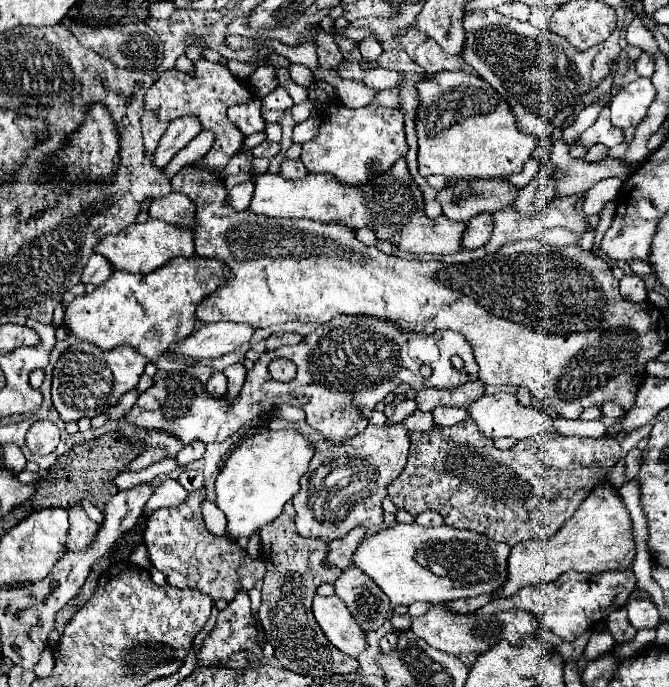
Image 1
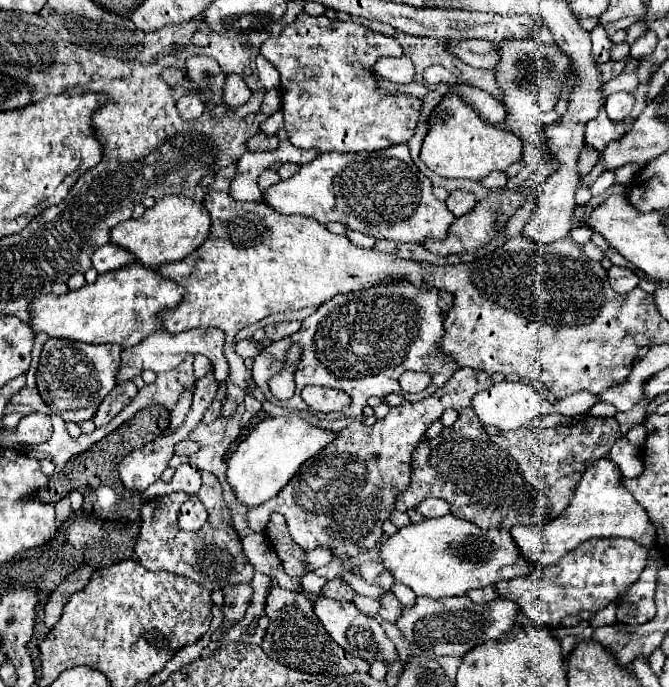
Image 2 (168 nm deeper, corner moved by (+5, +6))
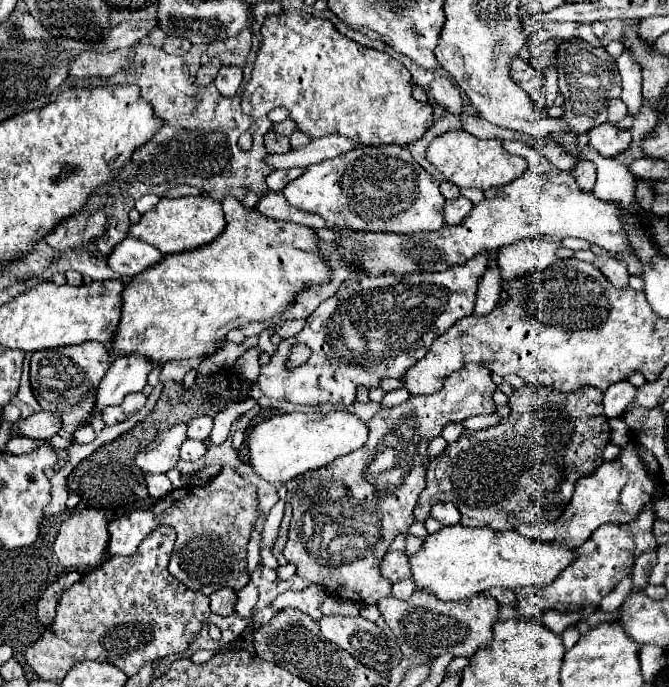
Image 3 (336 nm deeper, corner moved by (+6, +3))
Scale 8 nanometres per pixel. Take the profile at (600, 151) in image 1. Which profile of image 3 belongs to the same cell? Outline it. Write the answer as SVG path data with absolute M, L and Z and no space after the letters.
M578 160L576 168L572 170L572 176L576 178L578 186L584 192L590 192L594 188L596 182L596 172L594 172L594 164L590 164L590 160Z

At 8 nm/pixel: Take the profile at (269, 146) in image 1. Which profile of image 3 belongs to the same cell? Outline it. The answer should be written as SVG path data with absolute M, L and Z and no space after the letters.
M274 132L266 134L266 152L274 154L274 152L288 152L288 150L290 150L290 142L286 136L280 136Z

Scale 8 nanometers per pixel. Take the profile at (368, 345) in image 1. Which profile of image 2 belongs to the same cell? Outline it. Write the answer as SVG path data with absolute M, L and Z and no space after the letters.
M407 279L387 281L385 285L375 285L363 291L341 293L323 303L313 315L309 315L301 329L281 341L265 347L251 367L254 381L263 391L267 400L273 399L268 381L283 367L285 351L293 343L303 345L303 355L295 371L297 391L291 399L285 401L285 407L307 409L307 403L301 399L301 389L305 385L321 385L345 391L351 397L351 405L345 411L339 411L339 417L361 415L369 397L385 397L391 393L403 393L399 377L405 371L423 371L431 375L431 383L419 391L409 393L409 401L419 401L455 373L455 363L443 363L441 355L433 349L443 337L443 313L453 305L453 293L441 289L423 289L411 285Z

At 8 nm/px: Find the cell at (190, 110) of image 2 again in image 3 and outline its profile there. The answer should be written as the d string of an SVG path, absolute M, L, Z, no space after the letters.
M212 58L208 66L202 66L202 68L198 70L198 74L196 74L196 84L198 84L198 86L208 86L208 84L212 84L214 78L216 78L216 74L218 74L218 70L220 70L220 60L218 60L218 58Z

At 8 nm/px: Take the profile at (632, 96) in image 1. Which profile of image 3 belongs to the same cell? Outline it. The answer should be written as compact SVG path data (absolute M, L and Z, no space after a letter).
M620 98L610 100L610 104L608 104L608 122L610 124L618 124L626 114L628 114L628 108Z

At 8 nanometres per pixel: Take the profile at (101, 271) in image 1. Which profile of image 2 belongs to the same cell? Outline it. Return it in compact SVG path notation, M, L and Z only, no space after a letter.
M105 243L103 247L99 247L93 253L91 261L93 261L93 267L99 273L107 273L107 271L123 269L123 267L127 267L131 263L139 263L133 253L129 253L127 249L123 249L119 245L113 245L113 243Z

